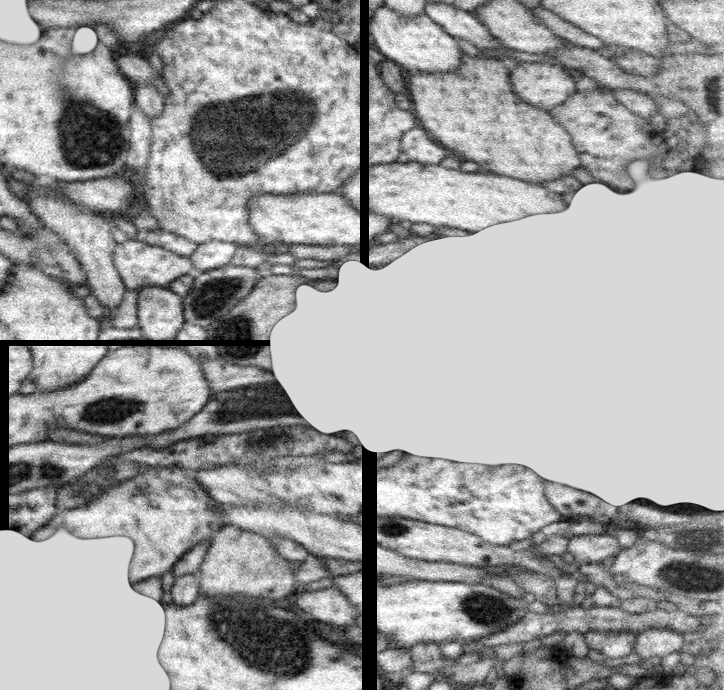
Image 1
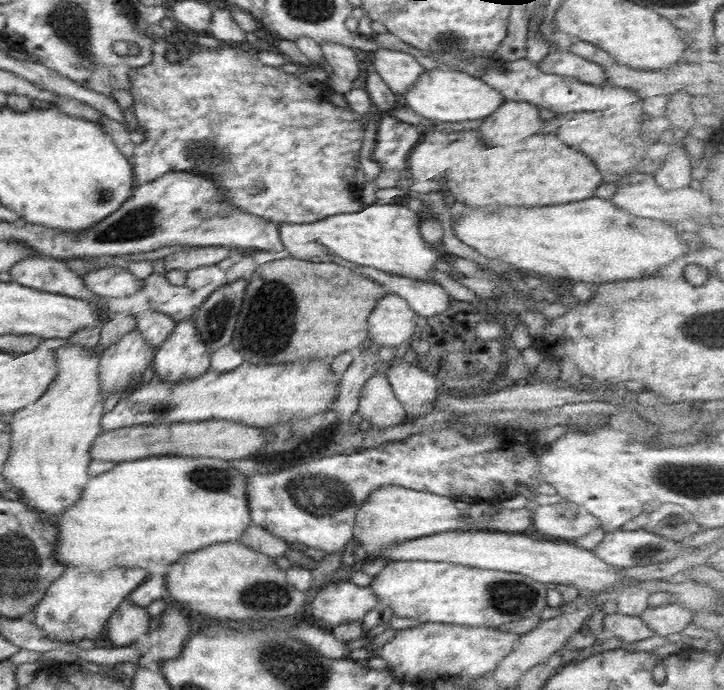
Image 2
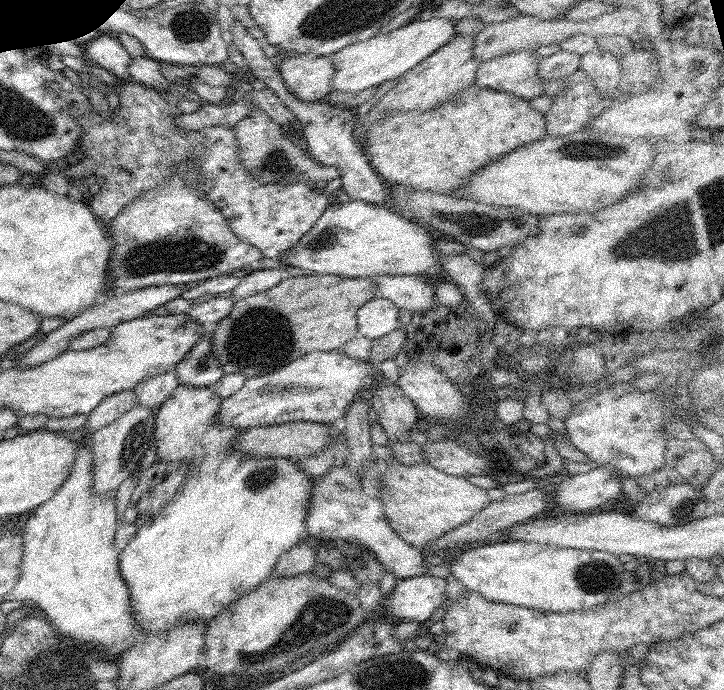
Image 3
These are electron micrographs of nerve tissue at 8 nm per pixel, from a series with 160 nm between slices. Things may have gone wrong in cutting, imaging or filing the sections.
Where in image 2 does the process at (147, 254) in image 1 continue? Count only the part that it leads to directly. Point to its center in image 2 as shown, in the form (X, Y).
(109, 283)

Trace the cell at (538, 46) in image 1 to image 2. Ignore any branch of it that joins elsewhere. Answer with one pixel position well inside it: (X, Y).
(560, 63)

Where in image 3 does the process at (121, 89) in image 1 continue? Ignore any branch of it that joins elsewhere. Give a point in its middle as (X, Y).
(46, 256)

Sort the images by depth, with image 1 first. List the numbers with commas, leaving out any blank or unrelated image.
1, 2, 3

